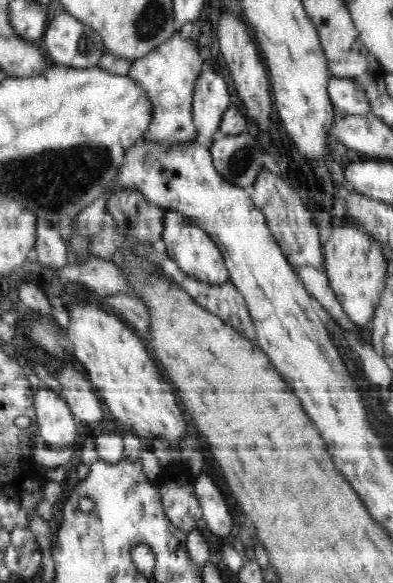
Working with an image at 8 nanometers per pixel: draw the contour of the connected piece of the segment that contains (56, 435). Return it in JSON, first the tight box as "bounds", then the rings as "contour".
{"bounds":[34,385,76,448],"contour":[[[41,385],[34,396],[38,435],[45,446],[64,448],[76,438],[76,418],[68,402]]]}

